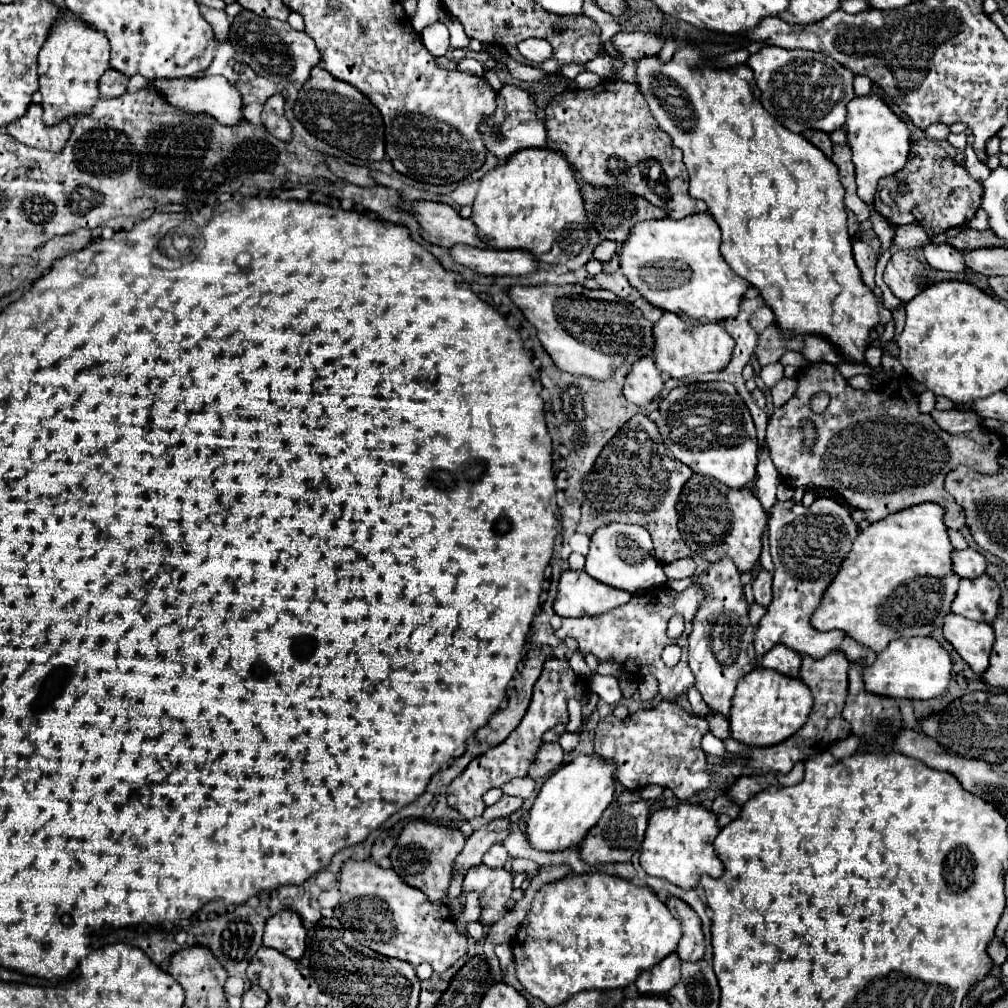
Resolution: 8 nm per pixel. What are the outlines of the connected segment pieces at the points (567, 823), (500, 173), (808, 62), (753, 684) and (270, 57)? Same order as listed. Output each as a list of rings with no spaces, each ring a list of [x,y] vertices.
[[[580,754],[572,762],[562,764],[540,788],[530,816],[526,834],[536,850],[556,852],[580,844],[586,830],[592,828],[616,794],[616,764],[596,754]]]
[[[524,148],[520,152],[514,152],[514,156],[498,164],[494,170],[490,170],[480,182],[480,190],[472,206],[472,220],[478,226],[480,232],[478,236],[492,248],[498,250],[524,248],[530,250],[540,262],[564,264],[568,266],[568,270],[582,268],[592,258],[594,248],[602,240],[600,234],[596,234],[594,226],[588,226],[590,218],[572,164],[564,158],[564,154],[552,148]]]
[[[764,46],[760,52],[752,54],[746,64],[754,70],[758,88],[762,90],[762,106],[788,130],[802,132],[806,126],[834,132],[844,126],[846,104],[856,96],[852,86],[854,74],[834,58],[820,52]]]
[[[754,668],[742,682],[736,686],[736,694],[730,710],[730,732],[742,744],[748,746],[772,746],[784,742],[796,730],[802,728],[812,710],[812,692],[800,678],[788,678],[780,672],[766,668]]]
[[[242,10],[232,18],[228,42],[234,46],[236,56],[250,66],[262,78],[288,78],[288,82],[302,84],[310,76],[310,68],[320,64],[320,52],[306,32],[290,28],[288,22],[276,18],[262,18],[248,10]]]

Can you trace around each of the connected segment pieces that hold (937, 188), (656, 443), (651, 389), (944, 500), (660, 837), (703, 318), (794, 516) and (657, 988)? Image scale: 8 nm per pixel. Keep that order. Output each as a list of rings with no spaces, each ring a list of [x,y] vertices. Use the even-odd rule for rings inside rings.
[[[922,138],[912,142],[910,148],[910,158],[906,166],[878,182],[878,192],[890,192],[888,200],[882,202],[880,196],[874,198],[874,208],[892,224],[892,226],[902,226],[902,224],[914,224],[916,218],[912,216],[912,210],[918,208],[918,212],[924,216],[924,230],[930,230],[934,234],[946,232],[956,226],[966,226],[976,210],[980,208],[984,188],[978,180],[974,180],[968,170],[956,162],[952,162],[946,154],[944,148],[938,146],[934,140]],[[898,182],[906,182],[910,186],[908,198],[902,198],[896,194]]]
[[[648,416],[630,418],[620,432],[604,446],[600,458],[596,460],[592,472],[586,476],[582,486],[586,498],[582,504],[582,518],[578,532],[592,534],[598,526],[610,522],[626,522],[644,526],[654,540],[656,560],[662,564],[694,556],[692,550],[682,542],[678,530],[678,496],[694,472],[672,458],[670,450],[660,438],[658,426]]]
[[[648,356],[630,368],[624,384],[624,396],[632,404],[648,406],[660,396],[662,388],[664,388],[662,372],[656,368],[654,358]]]
[[[816,362],[812,366],[806,366],[798,374],[798,388],[794,396],[780,408],[774,408],[774,414],[768,420],[766,428],[766,444],[770,448],[770,458],[776,466],[776,470],[782,476],[784,484],[790,486],[822,486],[838,492],[850,506],[860,508],[866,512],[866,520],[878,522],[886,518],[888,514],[900,512],[904,508],[912,508],[924,502],[934,502],[946,508],[944,522],[952,530],[966,530],[966,518],[964,510],[956,504],[956,500],[944,490],[944,478],[950,470],[958,466],[974,468],[980,474],[996,474],[1000,472],[998,458],[1002,456],[1000,450],[1004,448],[1006,440],[1002,434],[992,432],[986,426],[980,426],[978,430],[966,432],[966,434],[948,434],[936,426],[930,414],[922,414],[918,410],[918,392],[914,390],[912,382],[908,378],[894,378],[880,390],[856,390],[848,384],[848,380],[840,374],[840,370],[826,362]],[[812,392],[828,392],[830,404],[822,414],[814,414],[810,410],[810,398]],[[810,418],[816,424],[818,438],[812,452],[802,452],[802,434],[800,434],[800,420]]]
[[[678,804],[672,808],[656,810],[648,820],[640,864],[650,876],[664,878],[682,890],[694,890],[704,874],[718,878],[724,870],[724,864],[712,846],[718,832],[716,814],[698,804]]]
[[[708,212],[682,220],[664,218],[636,224],[620,248],[620,266],[630,284],[650,304],[698,322],[722,322],[736,316],[740,302],[752,288],[722,260],[720,228]]]
[[[816,498],[812,506],[794,500],[776,500],[770,508],[768,534],[774,562],[774,600],[758,624],[754,638],[756,654],[764,656],[774,644],[786,644],[798,654],[808,654],[820,660],[836,650],[846,634],[842,630],[818,632],[812,628],[810,618],[858,538],[858,522],[854,522],[850,508],[834,498]]]
[[[670,954],[650,970],[642,972],[636,980],[636,988],[640,994],[666,994],[680,982],[680,958],[676,954]]]

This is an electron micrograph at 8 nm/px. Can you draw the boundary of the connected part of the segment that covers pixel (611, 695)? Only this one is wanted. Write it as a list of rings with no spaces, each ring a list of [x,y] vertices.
[[[592,676],[592,690],[608,704],[618,704],[622,700],[622,692],[616,676]]]

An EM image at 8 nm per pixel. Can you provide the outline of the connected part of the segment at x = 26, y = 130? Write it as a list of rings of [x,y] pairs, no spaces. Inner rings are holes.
[[[30,104],[26,114],[20,116],[16,122],[6,126],[8,134],[14,136],[18,142],[26,146],[34,146],[40,150],[60,152],[70,138],[70,124],[68,120],[58,122],[56,126],[44,126],[42,122],[42,106]]]

